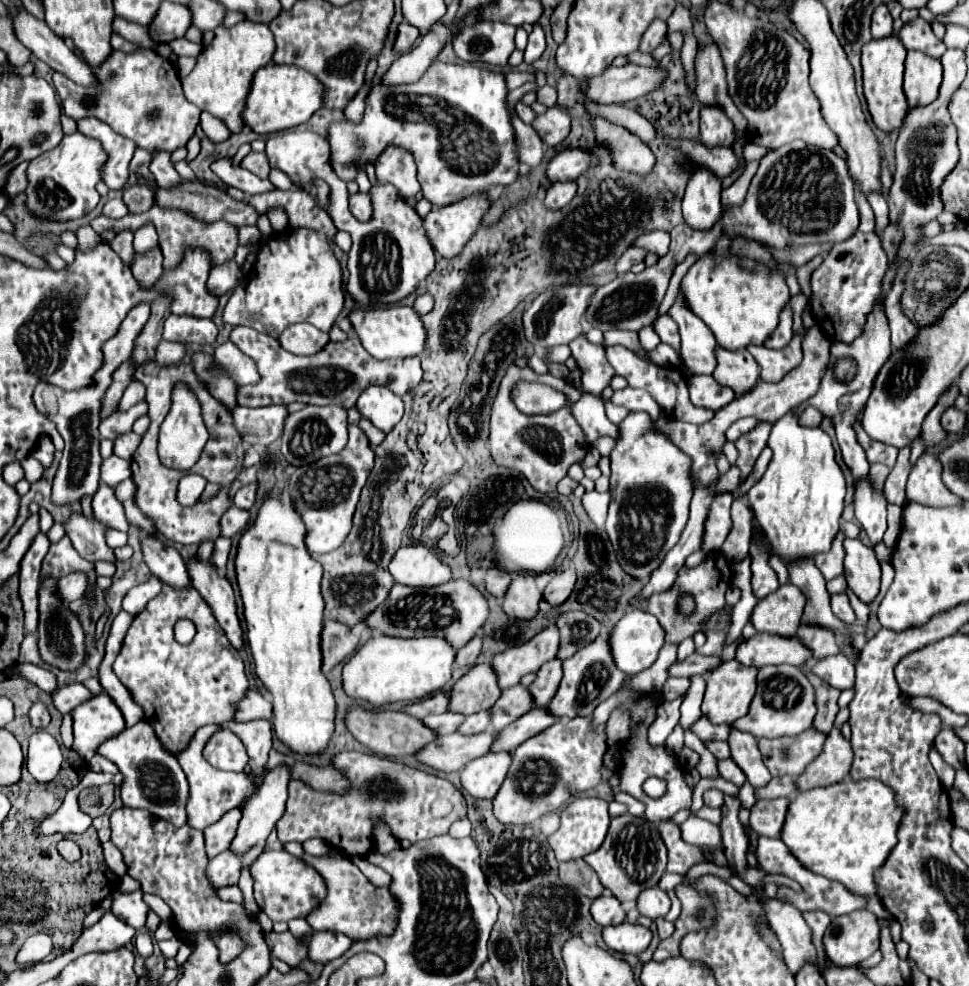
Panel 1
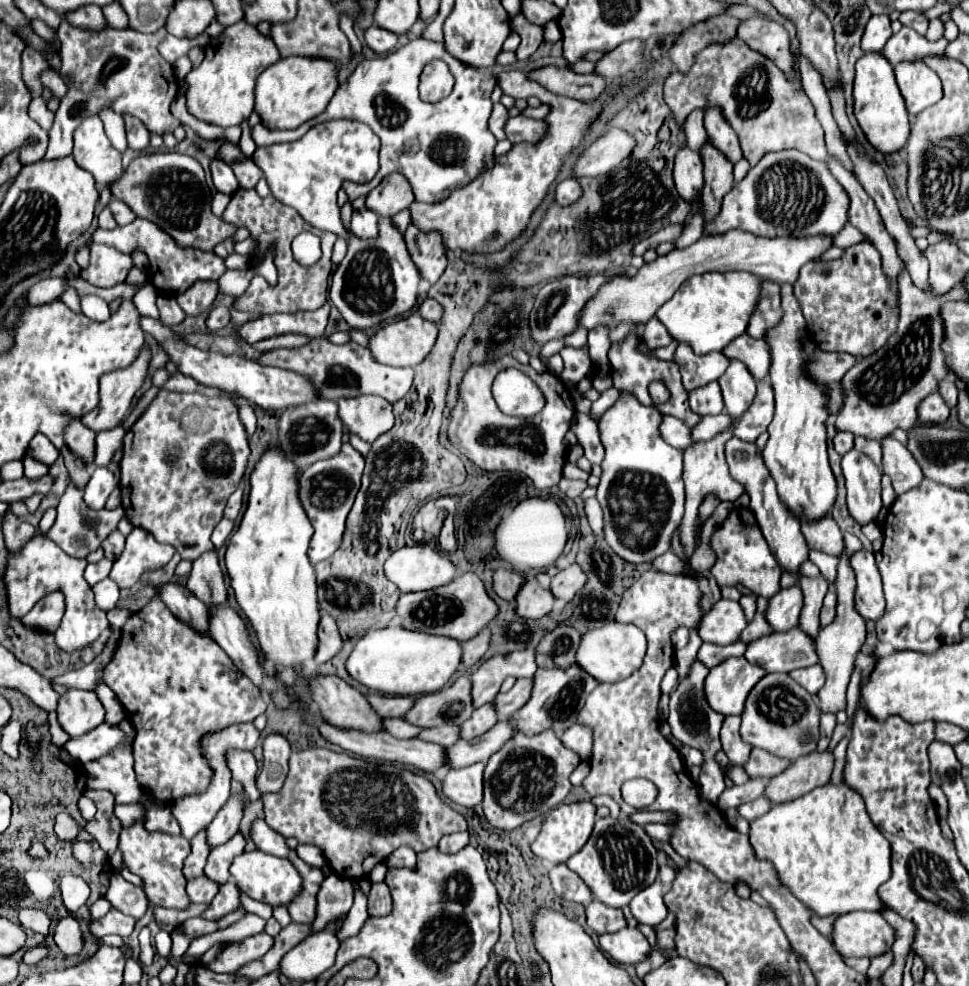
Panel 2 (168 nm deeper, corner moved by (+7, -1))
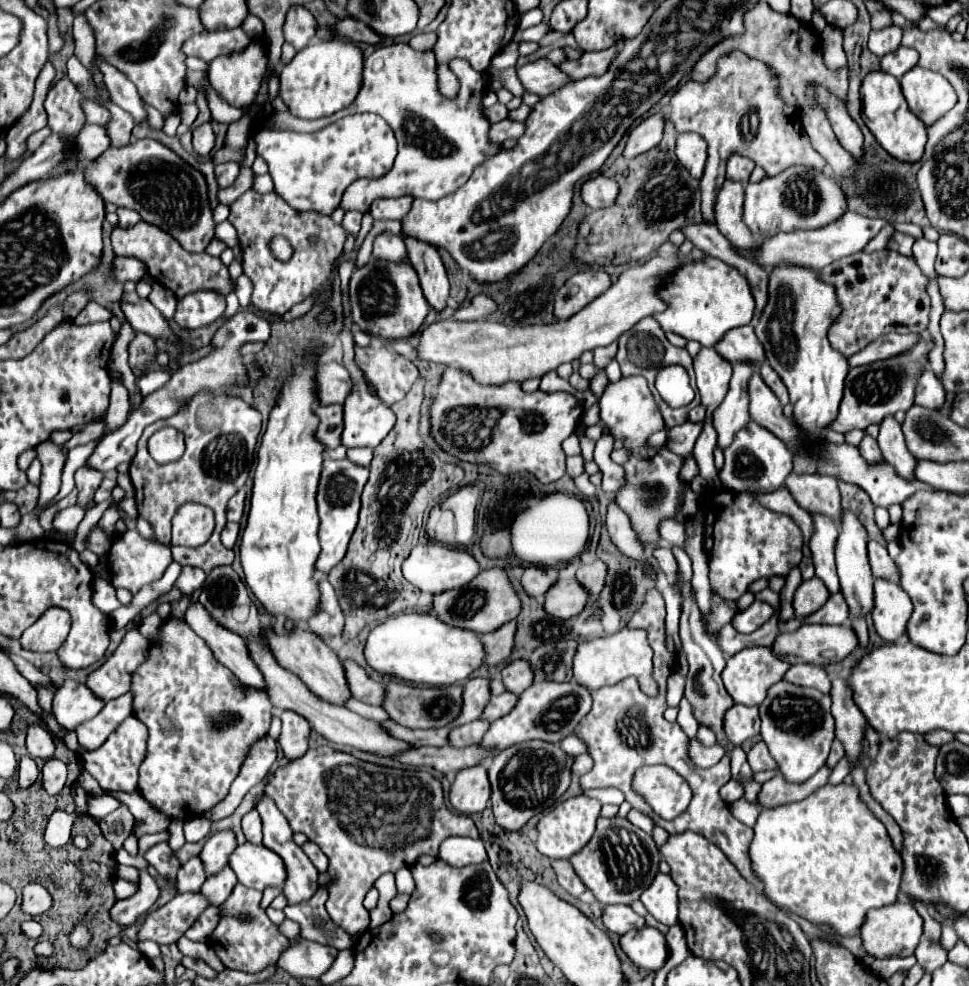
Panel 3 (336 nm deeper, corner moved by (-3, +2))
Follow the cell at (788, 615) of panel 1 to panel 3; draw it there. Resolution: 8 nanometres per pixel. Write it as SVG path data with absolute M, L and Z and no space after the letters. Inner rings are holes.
M812 577L804 581L796 593L794 593L794 611L796 617L810 615L812 611L818 611L830 597L830 591L824 587L824 583L818 577Z

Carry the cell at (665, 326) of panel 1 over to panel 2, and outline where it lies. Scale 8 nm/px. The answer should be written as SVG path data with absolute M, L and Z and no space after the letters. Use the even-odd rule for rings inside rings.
M652 318L642 332L642 340L646 342L648 348L660 348L660 346L668 346L670 334L666 330L666 326L662 326L662 322L658 322L658 318Z

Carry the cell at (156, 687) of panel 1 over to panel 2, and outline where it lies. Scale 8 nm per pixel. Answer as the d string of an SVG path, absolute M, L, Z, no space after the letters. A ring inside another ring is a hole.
M154 596L140 612L132 614L122 628L120 642L110 664L104 668L104 682L116 692L126 708L134 728L134 760L140 786L152 790L152 796L162 802L198 794L206 790L212 770L200 754L200 736L240 722L252 722L266 710L258 686L254 686L226 656L226 652L206 634L198 634L190 624L178 620L166 604Z

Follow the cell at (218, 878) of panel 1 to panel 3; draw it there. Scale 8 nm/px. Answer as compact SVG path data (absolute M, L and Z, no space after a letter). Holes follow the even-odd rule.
M176 895L166 905L150 911L138 931L138 941L156 941L158 945L176 943L208 905L196 895Z

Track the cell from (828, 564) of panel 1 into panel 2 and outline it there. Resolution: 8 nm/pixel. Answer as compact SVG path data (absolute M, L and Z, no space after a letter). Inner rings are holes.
M824 518L818 522L818 526L802 526L802 534L810 550L820 550L836 558L840 558L844 552L842 532L832 518Z

